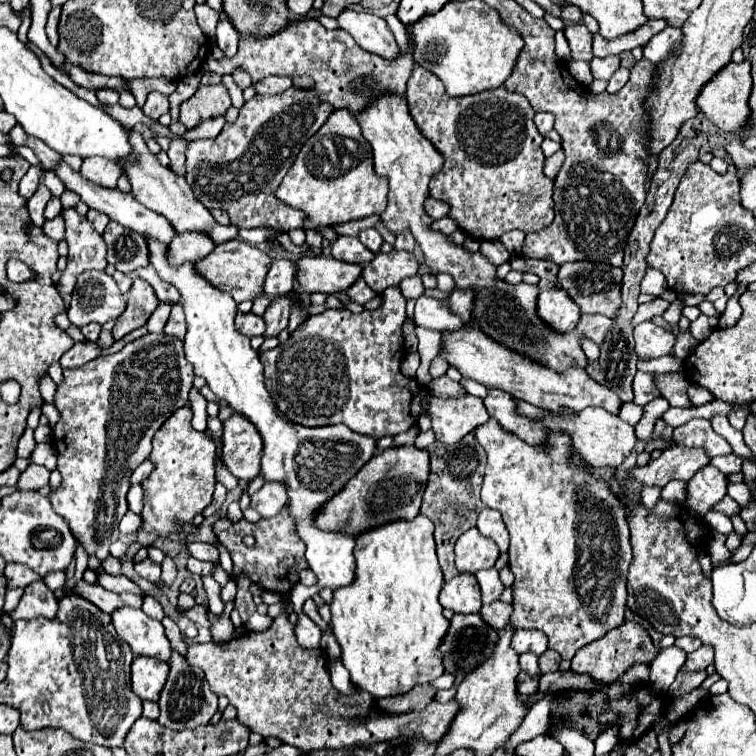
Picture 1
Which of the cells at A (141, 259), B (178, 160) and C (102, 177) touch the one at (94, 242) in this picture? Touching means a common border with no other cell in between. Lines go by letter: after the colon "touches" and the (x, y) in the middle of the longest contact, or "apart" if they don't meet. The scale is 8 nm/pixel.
A: touches (106, 248)
B: apart
C: apart

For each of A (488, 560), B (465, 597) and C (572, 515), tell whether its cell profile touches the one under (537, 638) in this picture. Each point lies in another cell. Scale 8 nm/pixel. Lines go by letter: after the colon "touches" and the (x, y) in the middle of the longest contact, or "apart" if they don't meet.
A: apart
B: apart
C: touches (536, 630)

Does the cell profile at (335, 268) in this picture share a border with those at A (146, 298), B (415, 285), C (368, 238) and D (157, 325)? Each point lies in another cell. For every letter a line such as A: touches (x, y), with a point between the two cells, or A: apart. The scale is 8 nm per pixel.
A: apart
B: apart
C: apart
D: apart

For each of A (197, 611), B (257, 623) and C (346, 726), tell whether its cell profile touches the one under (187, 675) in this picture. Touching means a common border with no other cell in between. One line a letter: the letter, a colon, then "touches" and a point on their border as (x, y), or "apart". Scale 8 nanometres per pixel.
A: apart
B: apart
C: touches (203, 676)

